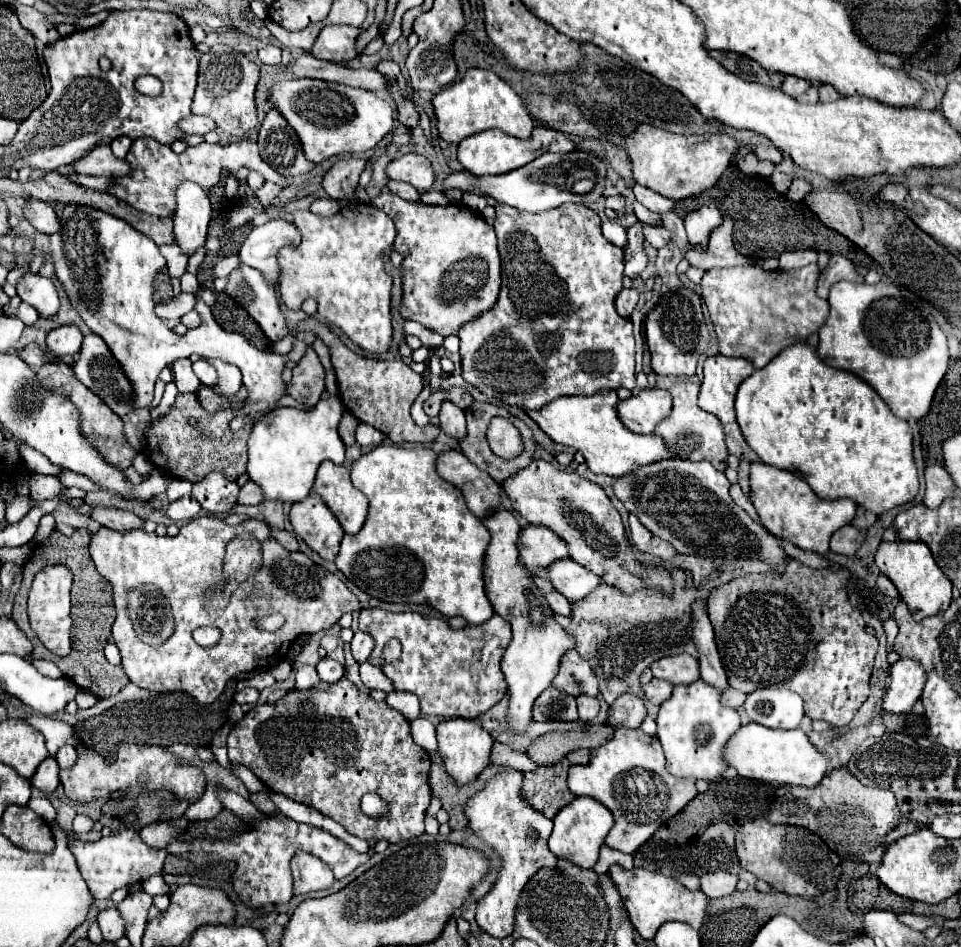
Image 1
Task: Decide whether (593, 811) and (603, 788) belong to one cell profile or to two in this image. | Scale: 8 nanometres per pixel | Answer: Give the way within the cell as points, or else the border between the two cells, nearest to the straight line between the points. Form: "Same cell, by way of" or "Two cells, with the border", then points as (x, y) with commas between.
Two cells, with the border (577, 796), (594, 798), (612, 812), (614, 826), (610, 829), (605, 844)

